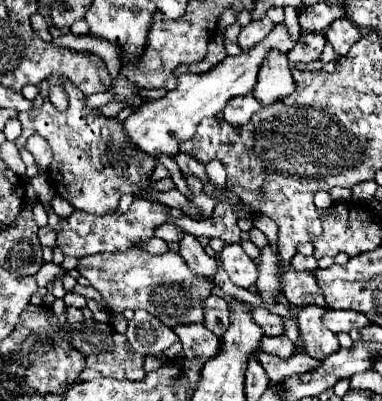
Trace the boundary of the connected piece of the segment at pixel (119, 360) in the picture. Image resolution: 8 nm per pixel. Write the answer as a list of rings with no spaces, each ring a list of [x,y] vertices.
[[[113,331],[111,341],[113,345],[103,353],[85,357],[85,369],[81,371],[81,381],[99,379],[99,377],[139,381],[145,377],[145,369],[143,369],[145,355],[135,353],[135,349],[131,349],[123,333]]]

